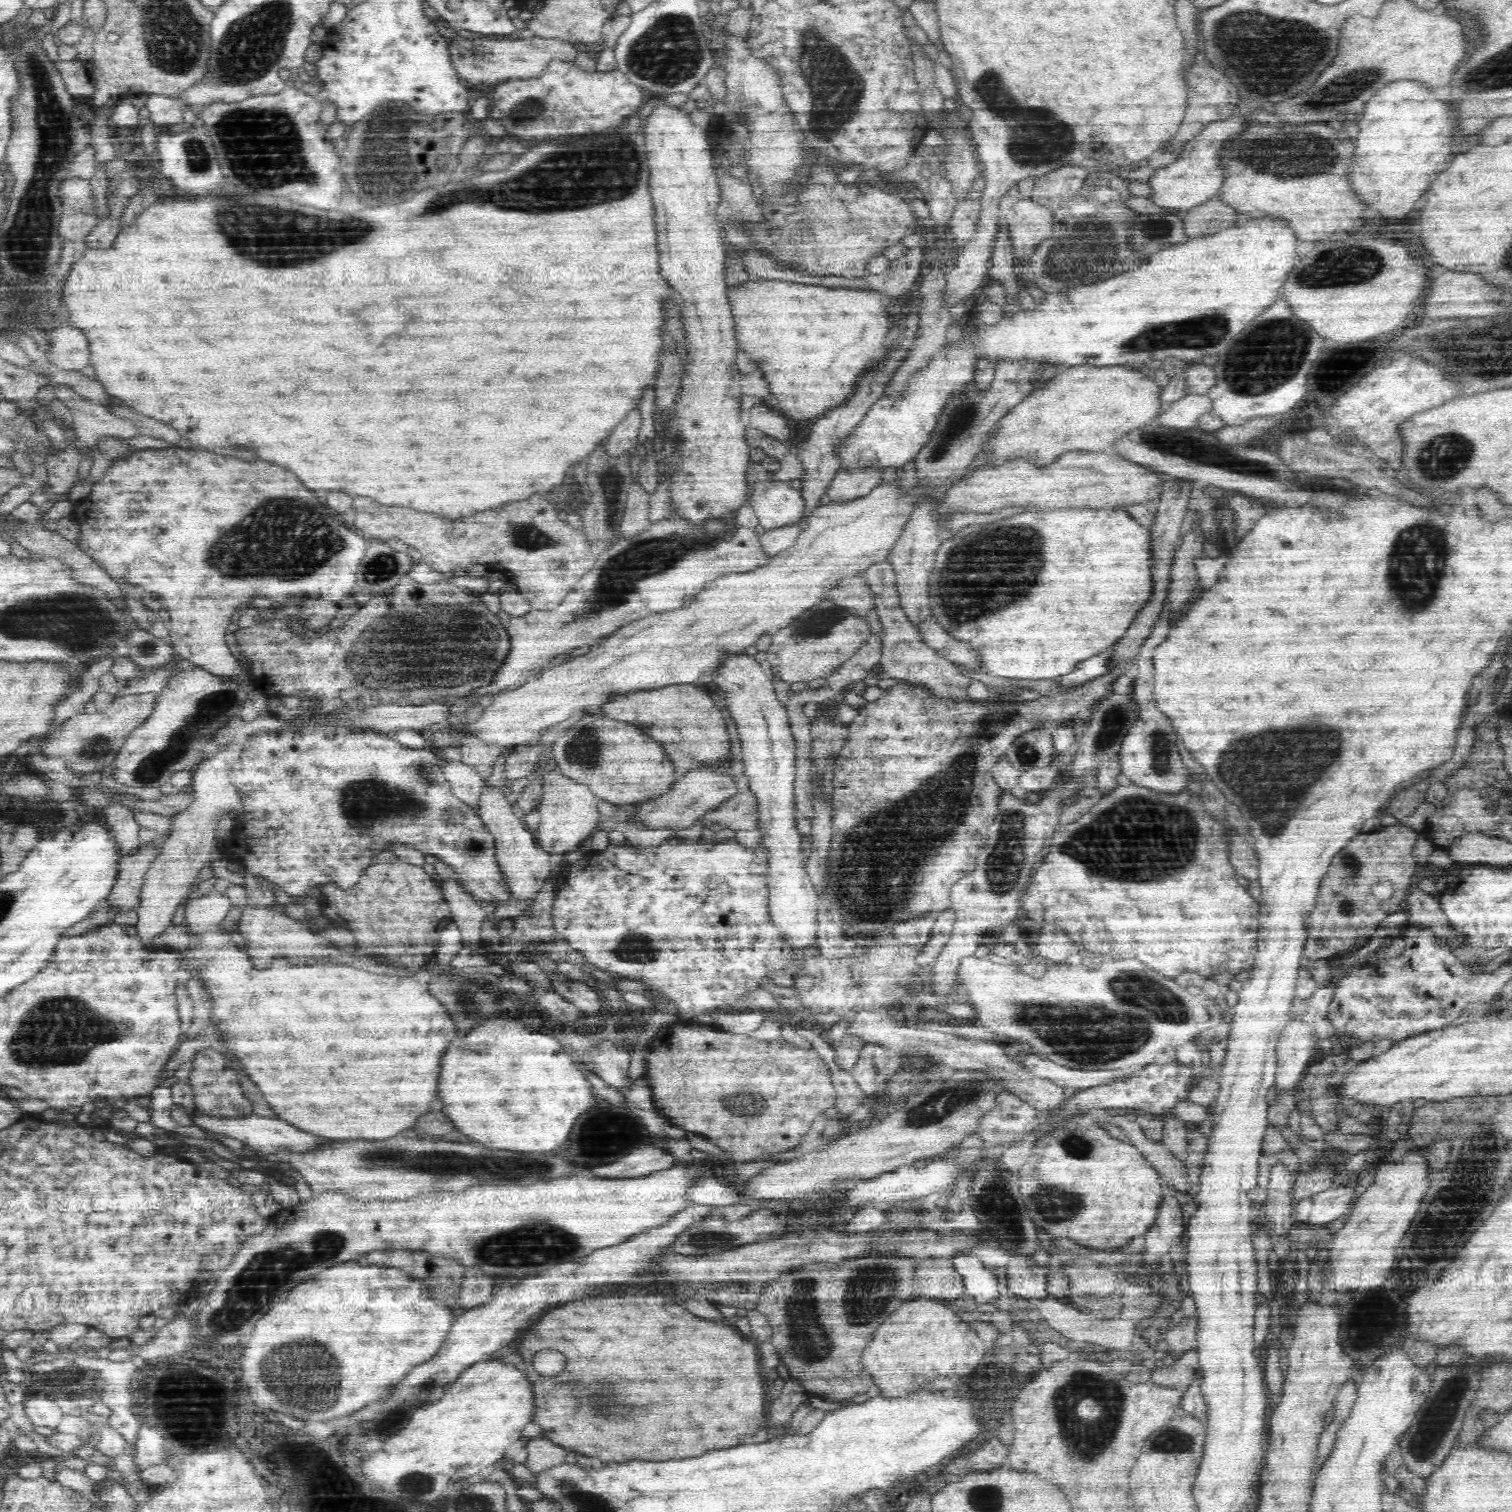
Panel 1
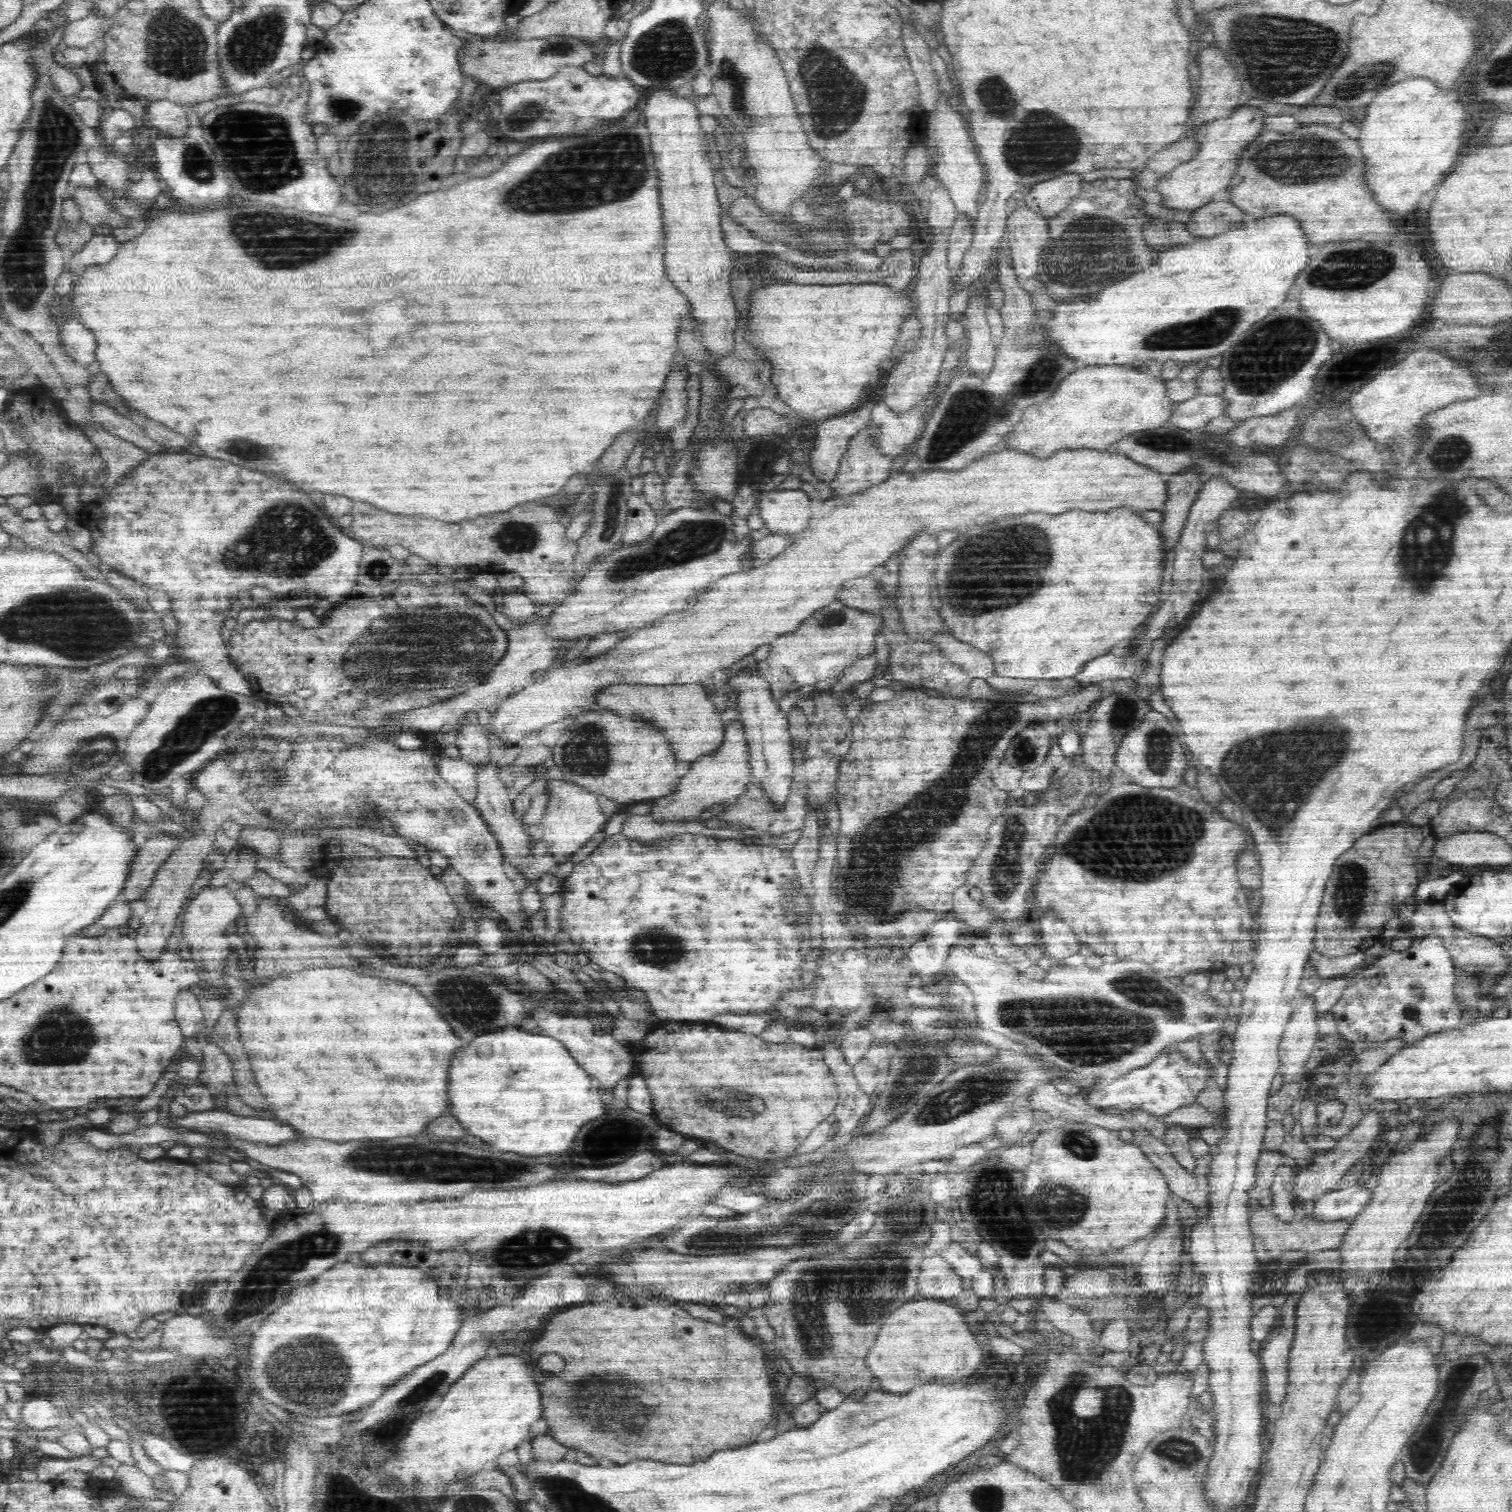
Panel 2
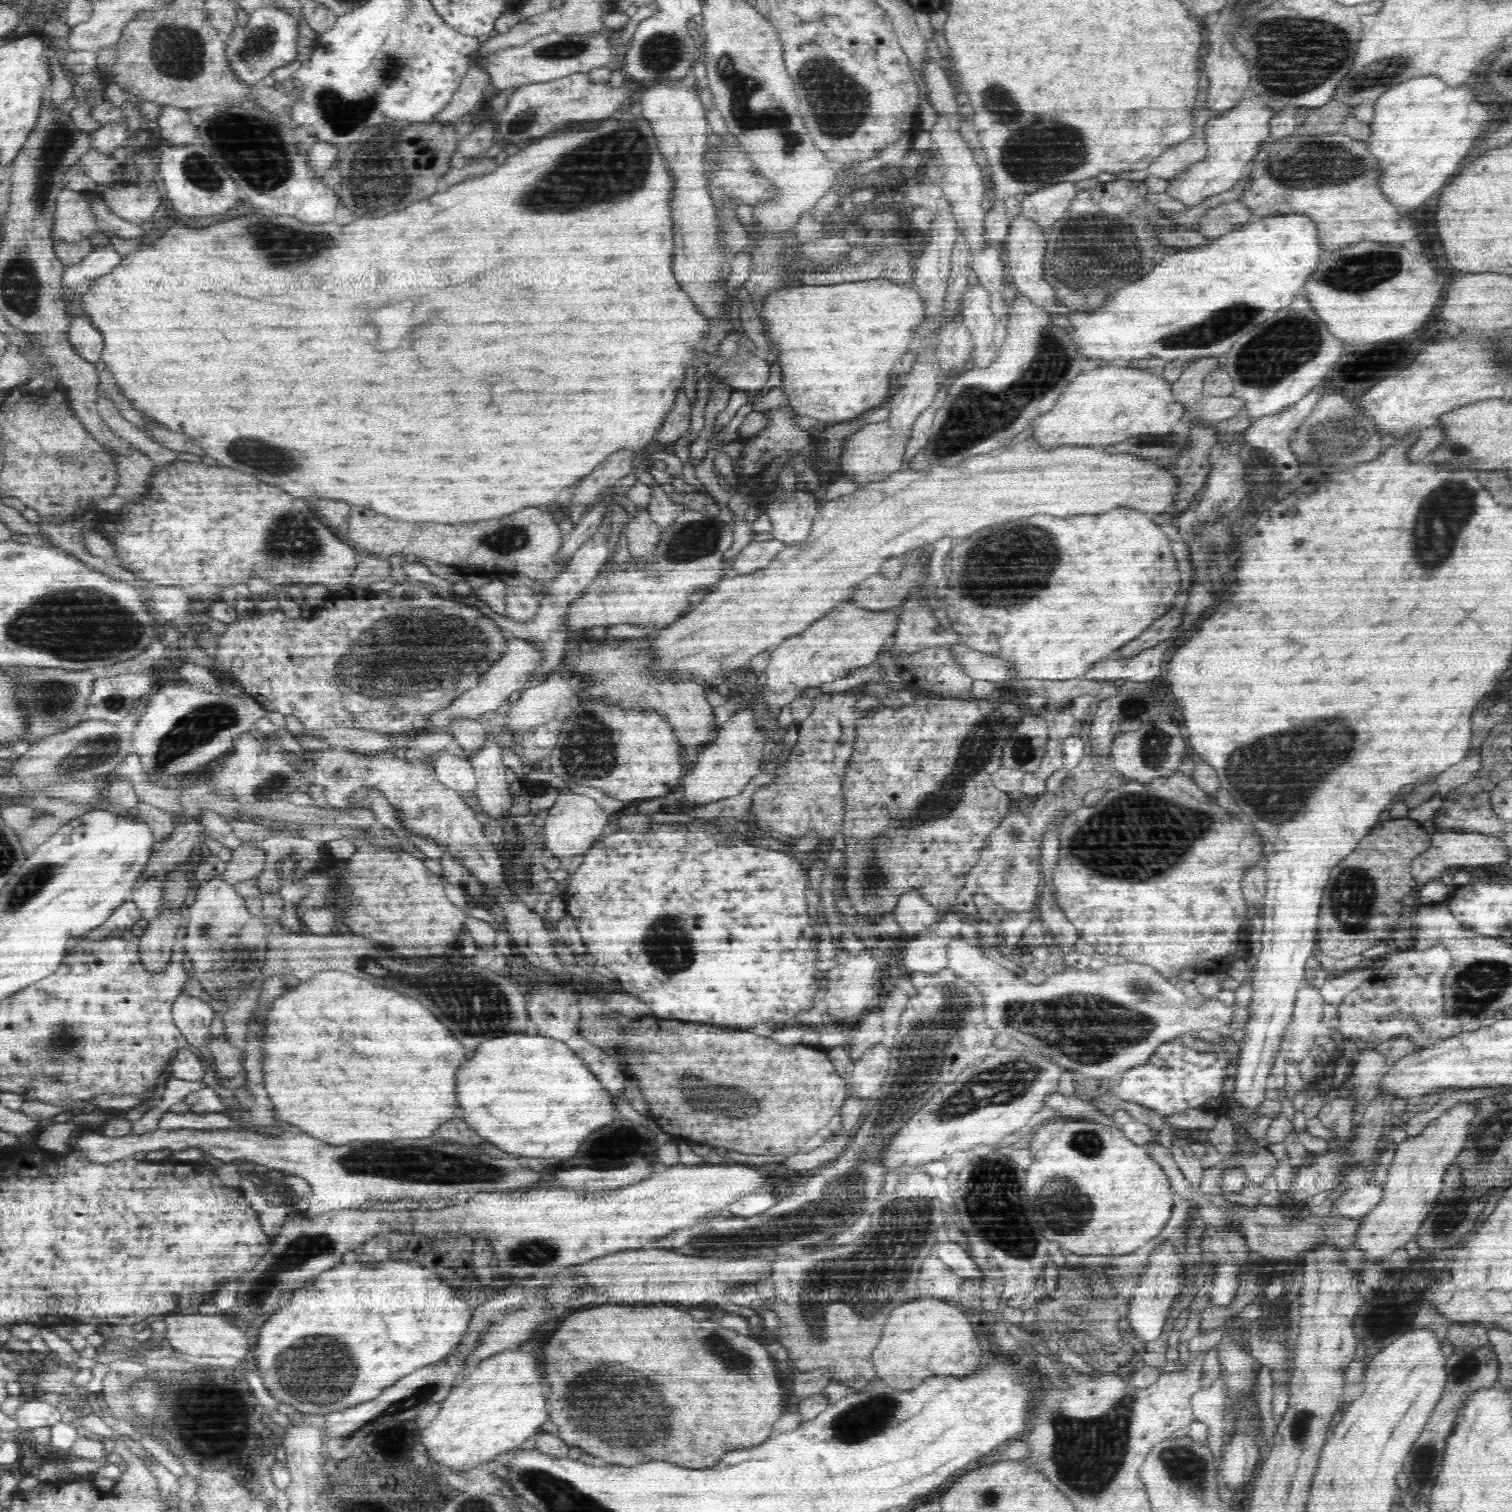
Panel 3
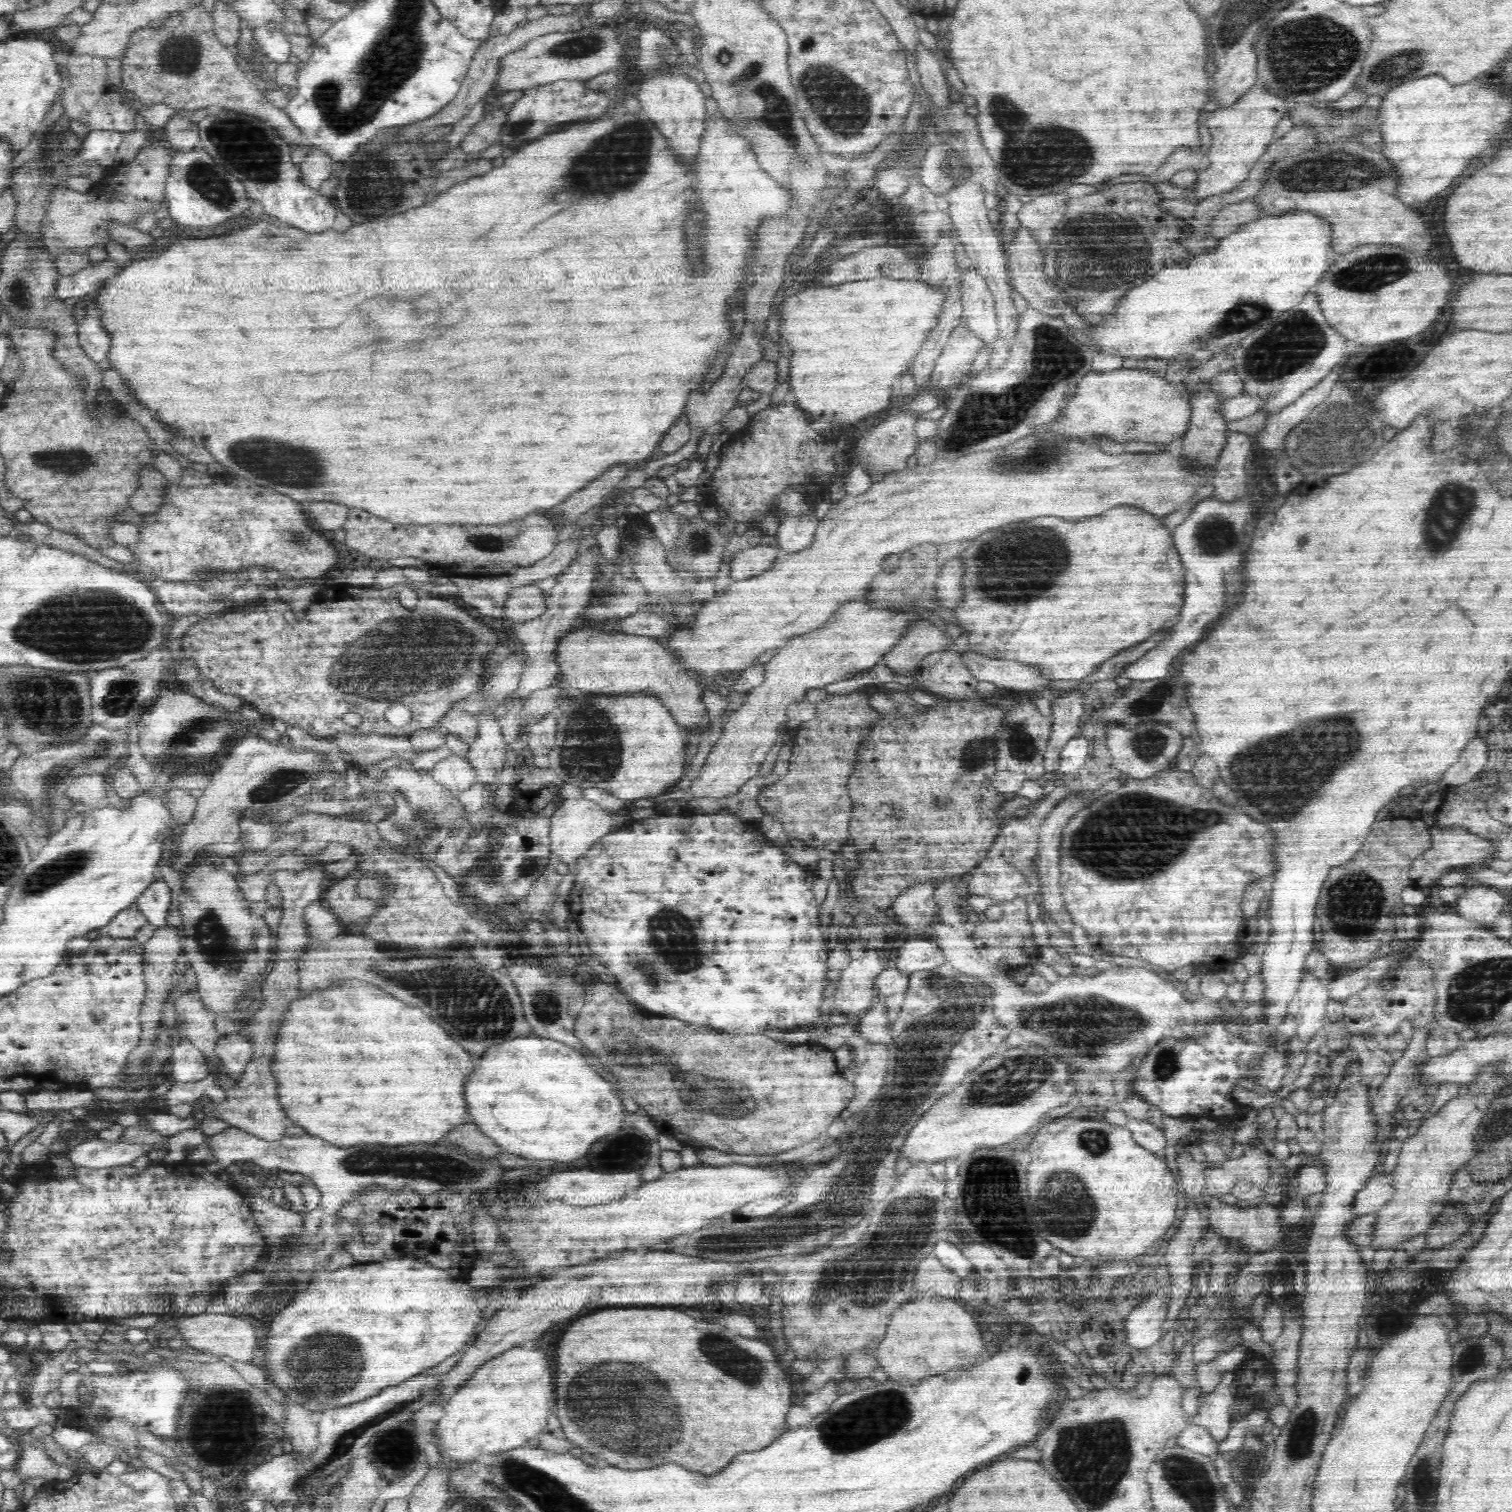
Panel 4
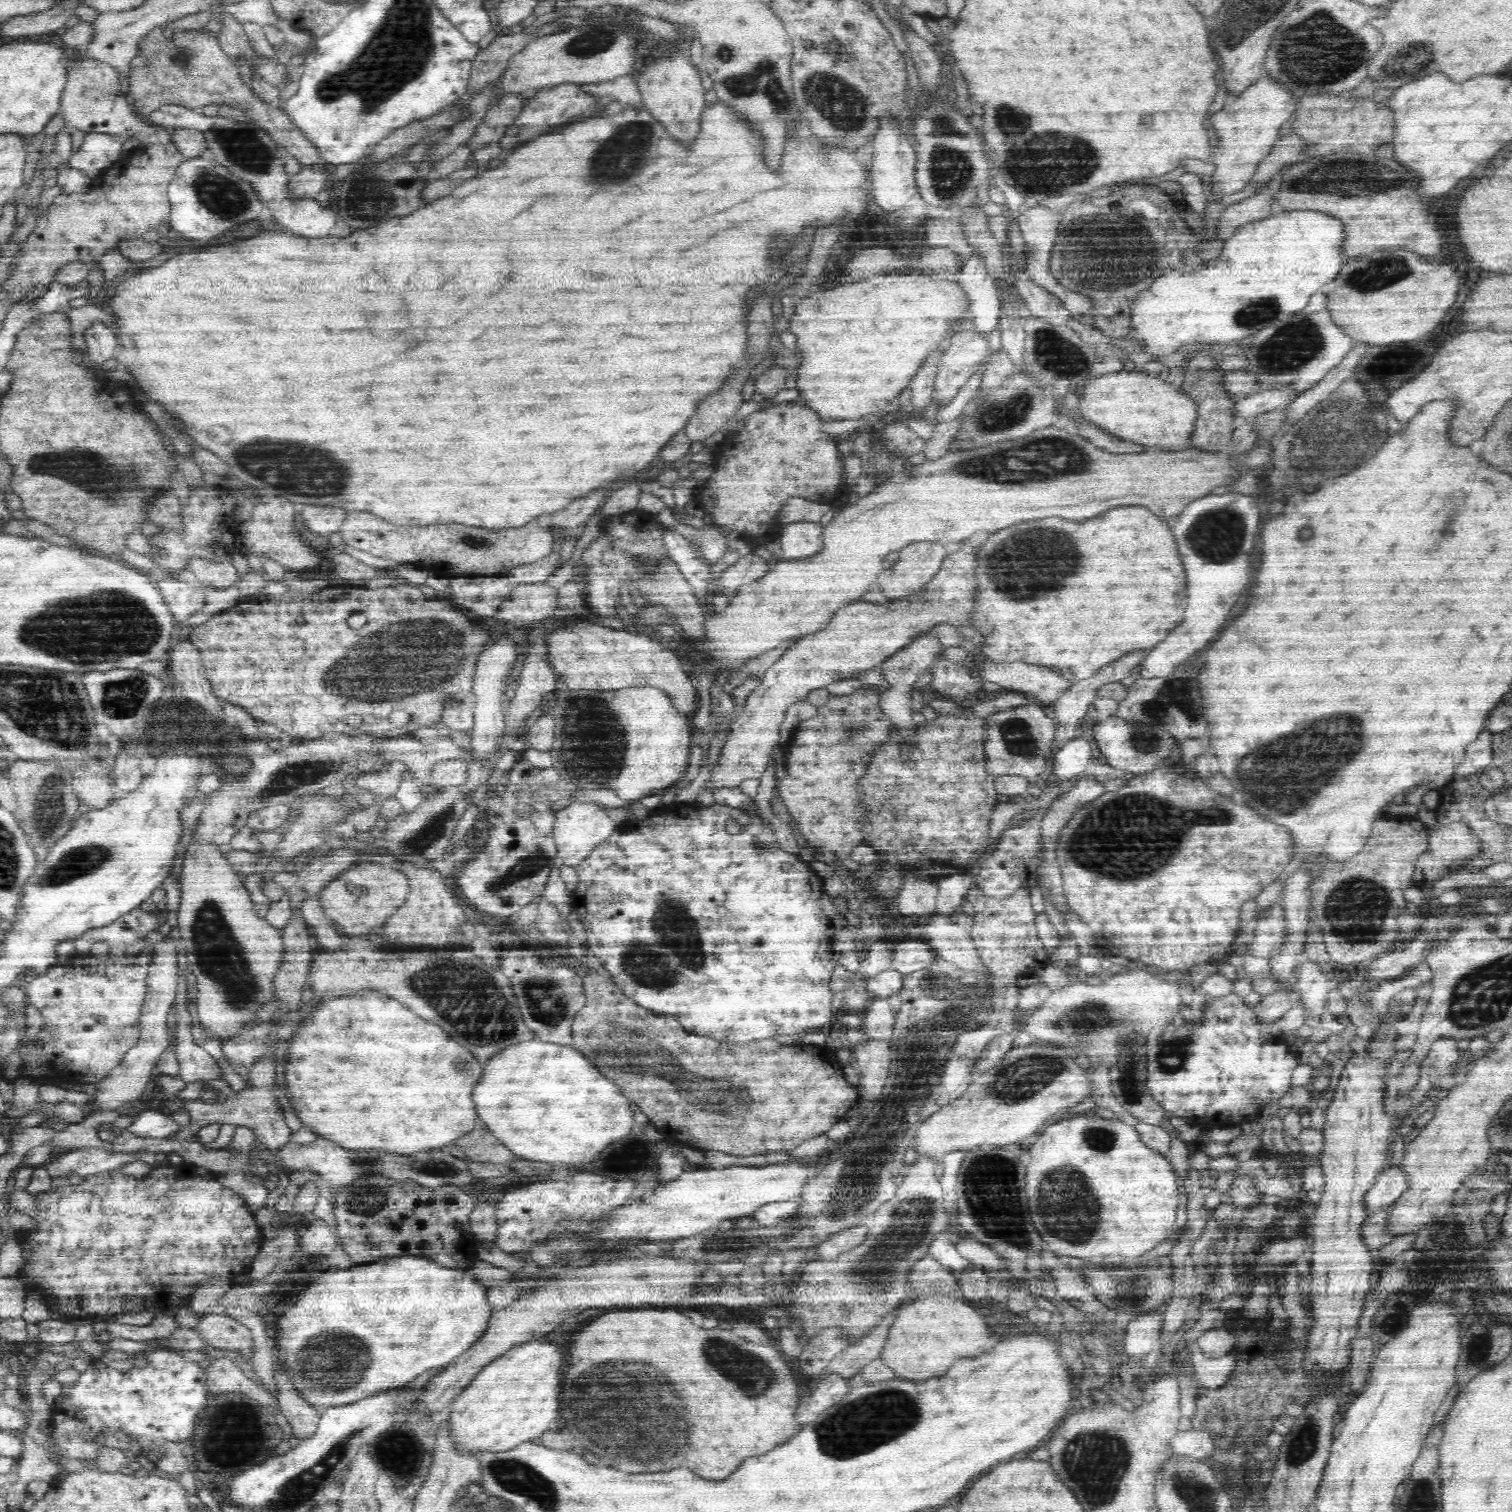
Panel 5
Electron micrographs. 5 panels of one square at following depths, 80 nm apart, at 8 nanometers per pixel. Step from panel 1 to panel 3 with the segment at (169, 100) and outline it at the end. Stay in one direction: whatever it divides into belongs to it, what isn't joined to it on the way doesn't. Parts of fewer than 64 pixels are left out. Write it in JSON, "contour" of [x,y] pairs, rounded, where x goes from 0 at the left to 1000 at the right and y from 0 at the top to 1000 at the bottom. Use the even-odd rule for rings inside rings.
{"contour":[[[106,69],[104,76],[102,80],[106,85],[107,92],[114,95],[123,95],[128,90],[129,83],[126,82],[125,73],[113,69]]]}

